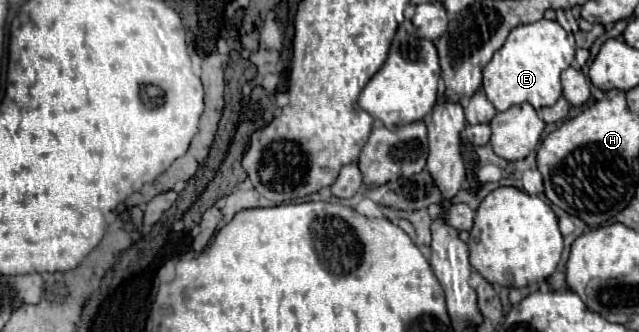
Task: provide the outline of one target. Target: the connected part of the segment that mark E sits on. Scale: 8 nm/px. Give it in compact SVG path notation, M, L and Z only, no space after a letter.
M539 20L511 30L505 44L483 68L483 92L497 112L529 102L535 110L553 106L561 98L561 72L575 60L575 40L553 20Z

